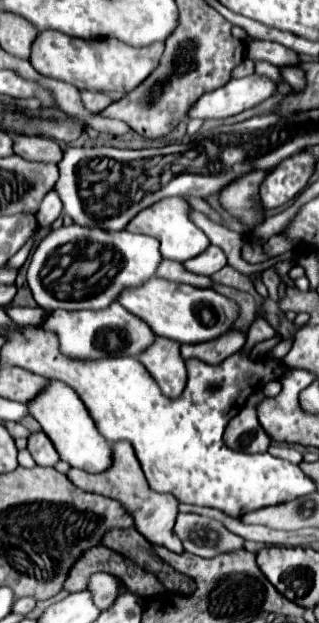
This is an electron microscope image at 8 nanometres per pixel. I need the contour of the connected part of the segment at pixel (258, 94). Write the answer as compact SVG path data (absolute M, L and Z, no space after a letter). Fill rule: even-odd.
M250 74L230 80L226 86L204 94L188 112L190 118L228 118L242 110L254 108L276 94L276 82L268 76Z

